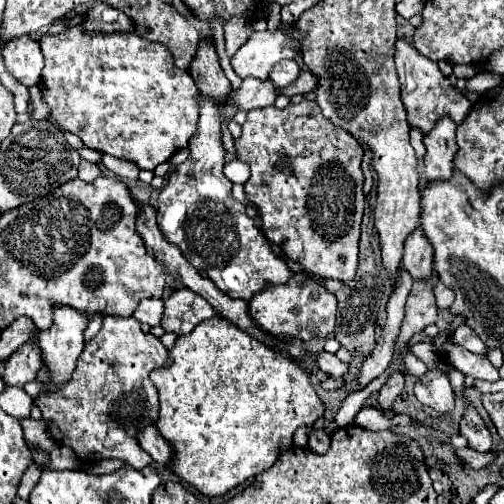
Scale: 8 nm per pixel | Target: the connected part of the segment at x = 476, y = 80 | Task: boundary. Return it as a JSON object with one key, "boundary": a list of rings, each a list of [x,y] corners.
{"boundary":[[[478,73],[474,75],[466,87],[462,89],[462,95],[468,95],[468,93],[478,93],[478,95],[484,95],[486,91],[494,89],[496,85],[500,85],[500,77],[496,77],[494,73]]]}

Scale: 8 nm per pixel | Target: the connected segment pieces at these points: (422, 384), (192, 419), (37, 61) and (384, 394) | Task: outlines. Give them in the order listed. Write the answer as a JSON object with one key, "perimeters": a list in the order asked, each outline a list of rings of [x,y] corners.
{"perimeters":[[[[442,361],[440,369],[426,371],[414,387],[416,399],[422,405],[432,407],[438,413],[450,413],[454,409],[454,391],[446,377],[448,369],[452,369],[452,367],[446,361]]],[[[224,317],[206,319],[192,333],[178,337],[174,349],[168,351],[166,365],[152,371],[150,379],[160,397],[156,429],[174,449],[170,471],[210,499],[270,469],[278,455],[292,447],[294,431],[298,427],[312,427],[324,415],[322,401],[312,389],[306,371],[296,361],[272,351]]],[[[28,35],[14,37],[4,43],[2,57],[6,69],[26,87],[32,87],[40,81],[44,57],[40,51],[40,43]]],[[[394,373],[394,375],[390,375],[390,379],[386,381],[386,385],[378,391],[378,407],[380,407],[384,413],[390,413],[390,411],[392,411],[392,403],[394,403],[394,399],[400,395],[402,387],[404,387],[404,375]]]]}

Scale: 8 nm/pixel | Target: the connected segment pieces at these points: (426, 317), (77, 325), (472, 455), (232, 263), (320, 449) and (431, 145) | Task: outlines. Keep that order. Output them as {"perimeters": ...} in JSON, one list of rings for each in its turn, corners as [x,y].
{"perimeters":[[[[436,275],[428,279],[428,283],[414,283],[406,301],[406,315],[400,325],[400,333],[394,345],[394,355],[400,355],[408,345],[410,337],[420,333],[426,325],[436,323],[436,305],[432,295],[432,285],[436,283]]],[[[60,307],[60,311],[56,311],[54,325],[48,331],[40,333],[40,339],[38,339],[38,347],[42,351],[42,363],[44,363],[44,367],[50,373],[50,383],[44,385],[44,383],[32,381],[32,383],[24,385],[24,391],[32,399],[36,399],[42,393],[52,393],[52,391],[60,389],[64,383],[68,383],[72,371],[76,369],[76,361],[78,361],[78,357],[80,357],[80,353],[84,349],[82,333],[84,333],[86,327],[88,327],[88,319],[84,319],[84,315],[76,315],[76,311],[68,311],[66,307]]],[[[468,447],[466,449],[456,449],[454,455],[462,465],[466,465],[470,469],[482,469],[482,467],[486,467],[488,463],[492,463],[496,459],[490,451],[486,451],[486,455],[478,455],[476,451],[472,451]]],[[[244,79],[238,89],[232,89],[224,101],[208,95],[196,97],[200,107],[198,129],[188,141],[190,157],[178,165],[164,189],[158,195],[158,227],[164,237],[178,245],[182,255],[204,273],[222,293],[232,299],[250,301],[252,295],[270,285],[288,283],[294,273],[290,267],[270,249],[262,231],[254,219],[246,217],[246,207],[232,197],[232,183],[224,177],[224,147],[222,147],[222,123],[234,119],[238,111],[252,111],[268,107],[276,101],[276,89],[268,81]]],[[[312,429],[308,433],[308,449],[314,453],[326,453],[330,447],[330,435],[322,429]]],[[[442,117],[436,121],[432,131],[424,137],[426,155],[424,155],[424,167],[426,167],[426,181],[432,179],[450,179],[454,171],[454,155],[458,151],[456,145],[456,123],[450,117]]]]}

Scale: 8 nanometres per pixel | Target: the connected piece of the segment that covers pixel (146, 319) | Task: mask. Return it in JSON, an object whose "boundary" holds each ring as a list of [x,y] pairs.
{"boundary":[[[144,299],[140,307],[136,309],[136,319],[140,323],[148,323],[150,327],[160,325],[160,313],[164,311],[164,301],[162,299]]]}

